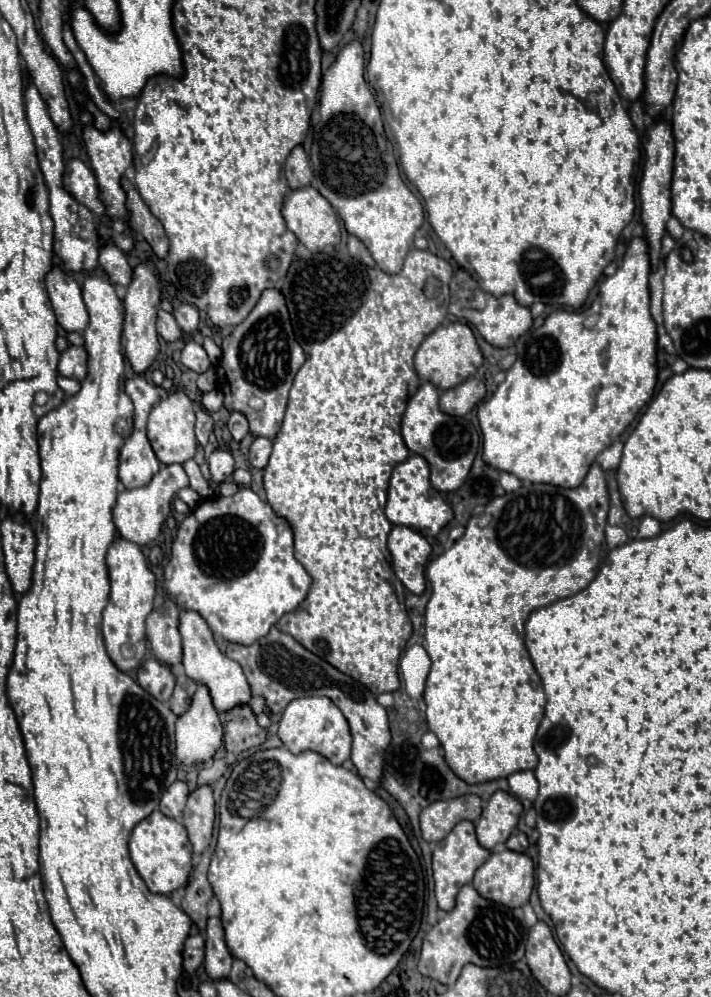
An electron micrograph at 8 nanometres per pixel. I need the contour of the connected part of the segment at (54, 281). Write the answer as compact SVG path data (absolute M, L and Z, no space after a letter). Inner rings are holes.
M58 266L46 276L46 290L64 332L82 332L88 326L88 310L82 300L82 290L76 280Z

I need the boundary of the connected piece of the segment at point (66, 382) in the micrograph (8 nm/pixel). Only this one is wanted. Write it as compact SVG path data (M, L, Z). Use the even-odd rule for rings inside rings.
M64 376L58 378L58 386L60 386L68 396L72 396L72 394L76 394L76 392L80 390L80 382L78 382L78 380L74 380L74 378L64 378Z

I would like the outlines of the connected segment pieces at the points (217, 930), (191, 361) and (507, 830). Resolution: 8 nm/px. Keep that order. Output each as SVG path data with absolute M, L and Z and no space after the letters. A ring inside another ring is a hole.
M218 918L208 920L208 936L206 936L206 960L204 968L212 980L224 980L230 976L232 954L224 942L224 930Z
M190 340L190 342L184 346L184 350L182 350L182 364L184 364L186 368L198 372L198 374L206 372L206 370L212 366L206 350L204 350L200 344L196 344L194 340Z
M498 790L484 808L476 824L478 842L492 850L498 842L506 842L522 816L522 804L516 796Z

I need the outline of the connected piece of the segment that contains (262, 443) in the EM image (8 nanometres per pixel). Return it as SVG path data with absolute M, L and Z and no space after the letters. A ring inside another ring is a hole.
M256 438L250 446L250 464L258 470L262 470L266 464L268 464L268 458L270 458L270 452L272 452L272 440L268 438Z

